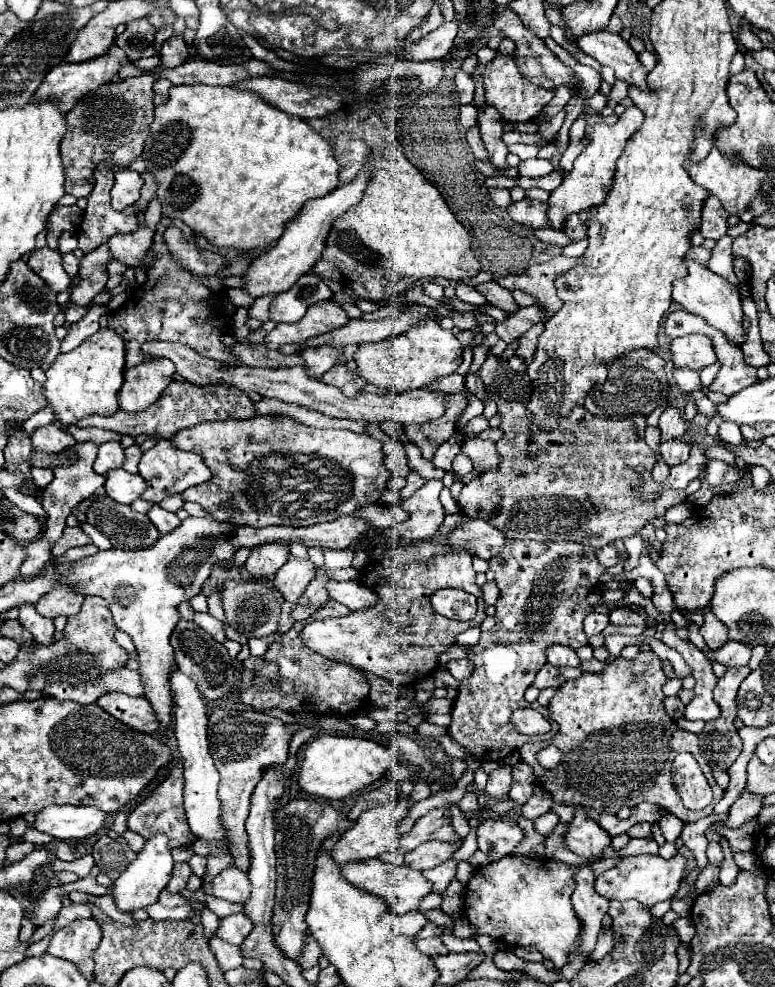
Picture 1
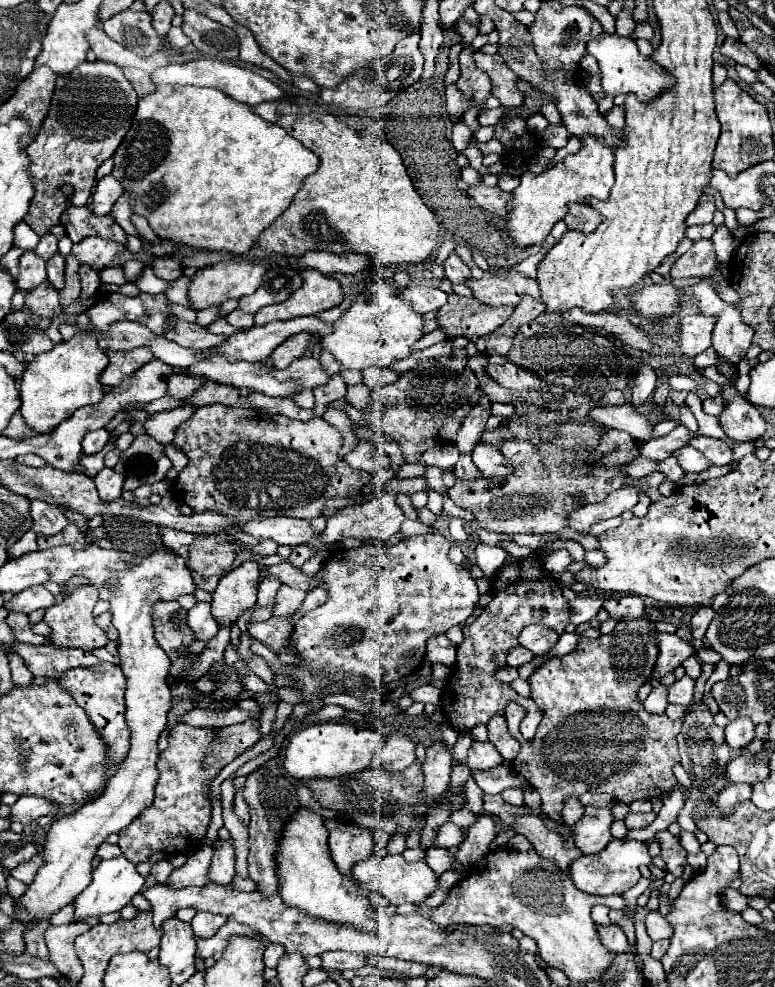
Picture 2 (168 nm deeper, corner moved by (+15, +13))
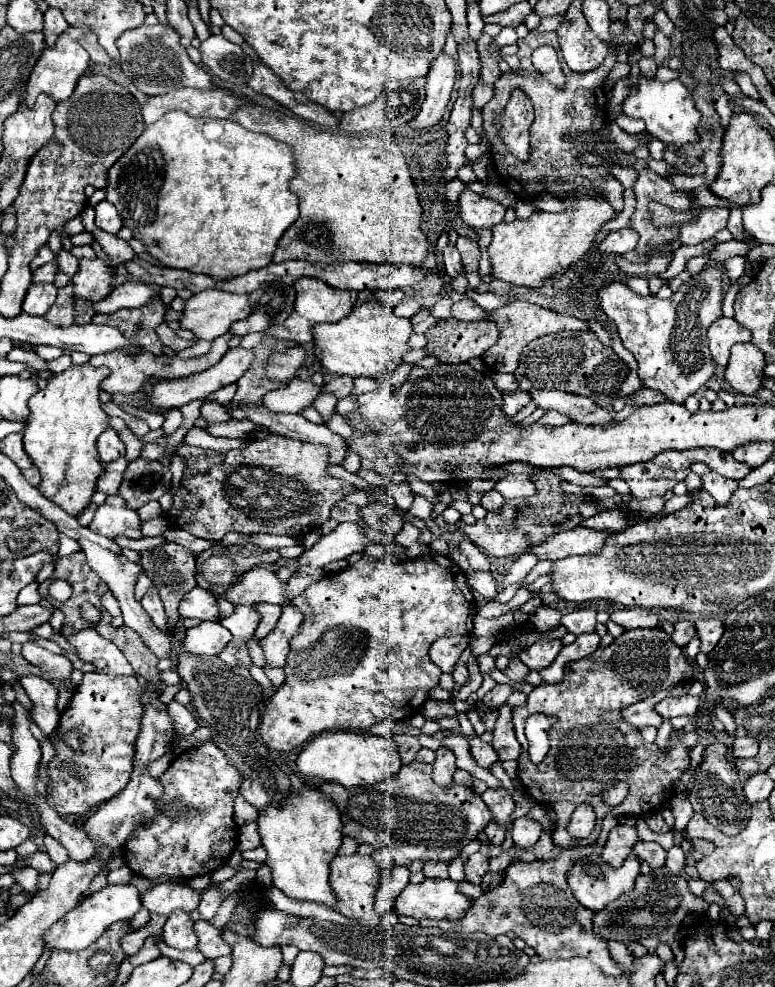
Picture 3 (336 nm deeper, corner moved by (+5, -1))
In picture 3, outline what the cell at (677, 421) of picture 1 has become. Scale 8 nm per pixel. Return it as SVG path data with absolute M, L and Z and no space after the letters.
M712 265L682 283L670 299L638 295L618 281L600 289L602 311L616 323L624 347L634 353L638 377L646 387L664 393L670 401L684 403L714 375L716 363L706 343L706 331L722 317L722 285L724 271L720 265Z

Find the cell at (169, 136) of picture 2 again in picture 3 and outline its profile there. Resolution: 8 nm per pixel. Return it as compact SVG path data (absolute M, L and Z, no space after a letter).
M170 111L162 119L152 123L148 129L144 129L144 133L134 141L134 145L110 167L106 179L106 199L118 209L122 225L132 229L134 239L140 239L146 245L148 255L154 257L160 265L170 269L186 269L192 273L206 273L218 281L228 281L238 275L244 275L246 271L266 267L272 261L278 239L298 219L298 197L288 189L292 177L294 177L294 157L292 149L286 143L278 143L268 135L252 133L240 127L238 123L232 123L230 119L194 119L184 111Z

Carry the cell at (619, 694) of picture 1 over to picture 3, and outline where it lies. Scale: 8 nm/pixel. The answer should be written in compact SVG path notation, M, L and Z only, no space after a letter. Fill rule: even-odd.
M660 627L654 629L628 629L608 647L598 647L590 657L570 661L566 665L566 677L558 685L538 685L524 705L512 707L512 721L516 739L526 747L524 723L530 713L556 715L558 723L550 729L550 751L546 759L534 765L522 749L518 759L518 777L530 797L538 803L552 807L558 815L558 829L552 839L560 847L585 845L585 840L574 841L566 835L566 823L572 811L580 803L590 803L598 813L596 833L600 833L602 819L606 815L646 815L664 809L664 803L672 795L672 785L688 769L688 749L680 743L678 731L672 733L670 753L662 753L658 745L646 745L640 731L628 727L620 717L620 709L636 703L638 699L652 697L656 691L670 689L672 685L692 679L692 661L676 647ZM624 779L630 785L628 799L618 807L606 805L598 795L606 787Z

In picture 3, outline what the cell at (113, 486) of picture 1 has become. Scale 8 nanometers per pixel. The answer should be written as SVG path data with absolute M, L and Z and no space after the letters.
M108 495L106 503L100 505L94 513L94 519L90 521L90 529L98 531L98 535L106 535L108 539L116 537L128 537L128 539L140 539L140 517L134 509L128 509L124 505L124 499L118 495Z

